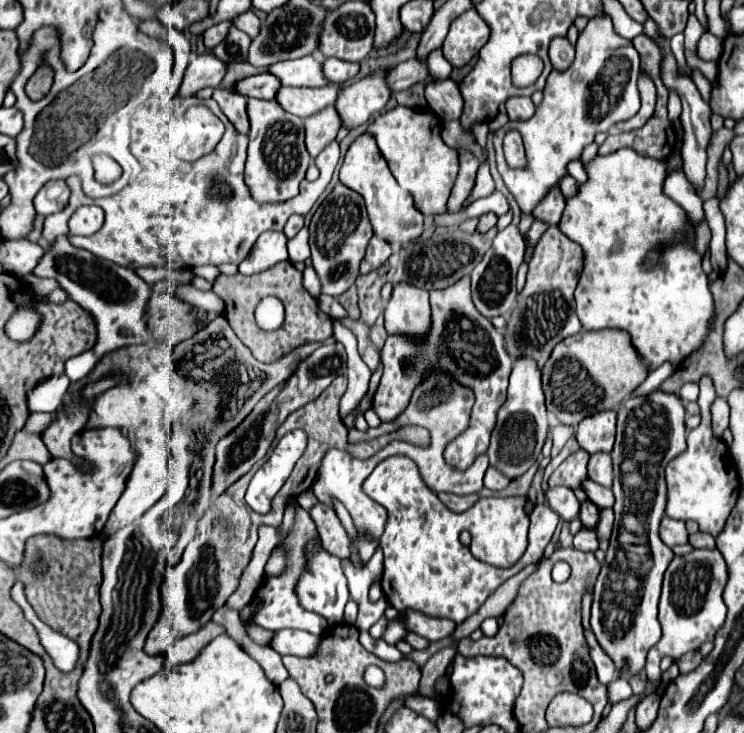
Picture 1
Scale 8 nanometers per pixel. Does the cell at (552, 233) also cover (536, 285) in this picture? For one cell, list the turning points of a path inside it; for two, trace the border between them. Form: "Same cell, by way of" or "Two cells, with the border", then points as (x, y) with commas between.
Same cell, by way of (547, 243), (539, 280)

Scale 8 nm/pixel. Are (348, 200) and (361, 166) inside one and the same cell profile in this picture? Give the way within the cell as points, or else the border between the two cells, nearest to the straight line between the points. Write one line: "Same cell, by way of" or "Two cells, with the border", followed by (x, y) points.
Two cells, with the border (340, 183), (343, 183), (347, 188), (351, 188), (351, 190), (354, 190), (363, 197), (374, 235)

